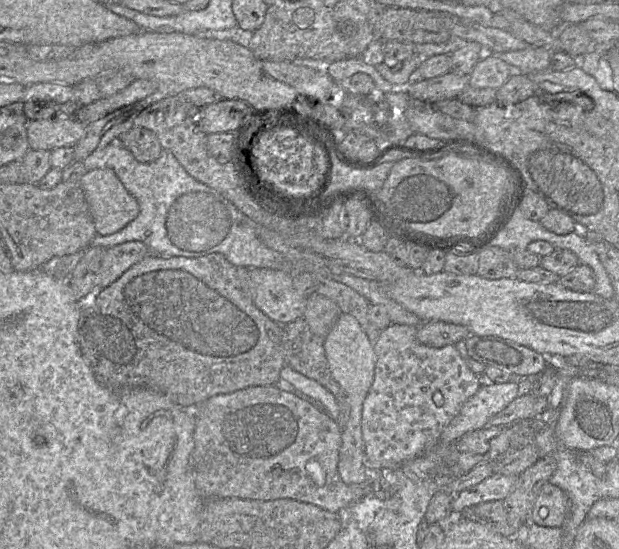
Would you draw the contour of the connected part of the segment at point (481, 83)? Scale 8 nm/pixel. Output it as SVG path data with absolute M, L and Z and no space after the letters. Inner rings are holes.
M484 54L468 76L468 85L472 88L499 89L514 70L510 65L494 54Z

